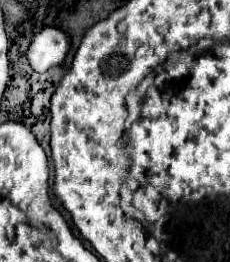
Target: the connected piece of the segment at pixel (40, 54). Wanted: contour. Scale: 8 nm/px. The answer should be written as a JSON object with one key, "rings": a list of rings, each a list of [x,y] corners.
{"rings":[[[46,27],[34,37],[26,55],[34,71],[48,71],[50,67],[62,65],[68,51],[70,37],[58,27]]]}

